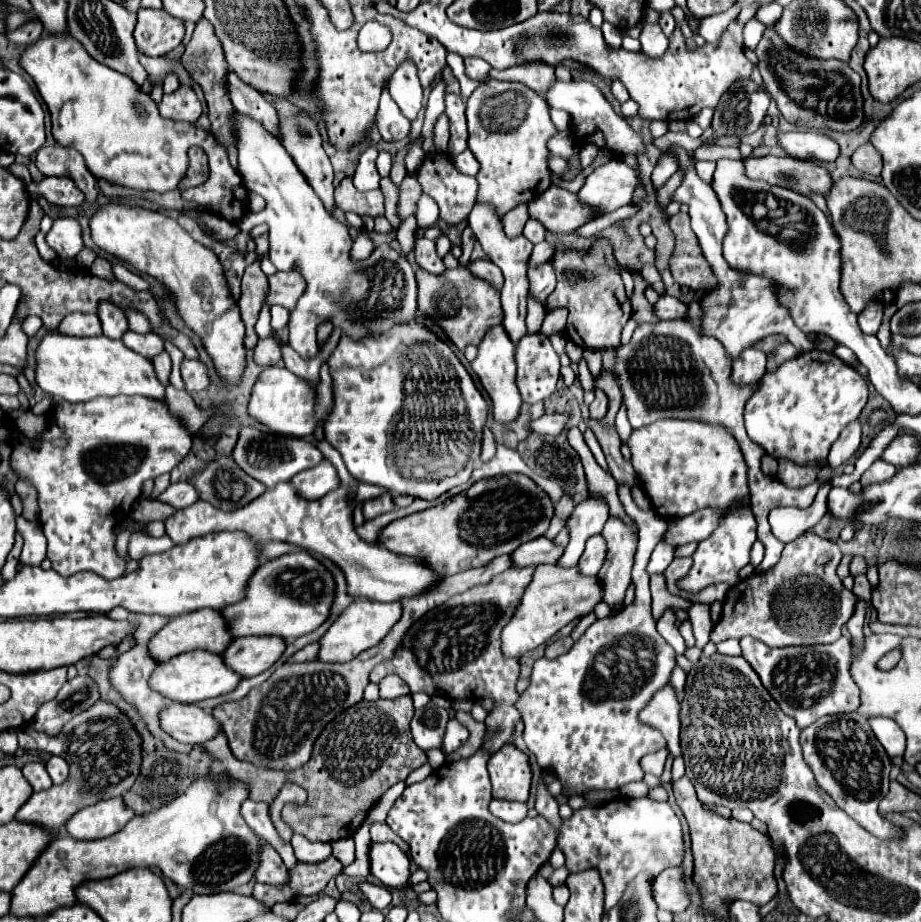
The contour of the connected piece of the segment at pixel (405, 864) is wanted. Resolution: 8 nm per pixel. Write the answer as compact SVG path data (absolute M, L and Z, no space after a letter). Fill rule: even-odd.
M372 843L370 847L372 875L392 889L410 889L410 859L394 843Z

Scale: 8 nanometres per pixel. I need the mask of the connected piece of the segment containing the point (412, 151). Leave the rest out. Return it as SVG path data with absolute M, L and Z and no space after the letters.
M414 143L414 145L410 145L410 149L408 149L406 157L404 157L406 169L414 173L414 171L420 167L420 163L422 163L422 157L424 157L424 151L422 151L422 147L416 147L416 143Z

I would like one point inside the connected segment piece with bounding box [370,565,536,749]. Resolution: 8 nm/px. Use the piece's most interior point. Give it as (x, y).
(455, 651)

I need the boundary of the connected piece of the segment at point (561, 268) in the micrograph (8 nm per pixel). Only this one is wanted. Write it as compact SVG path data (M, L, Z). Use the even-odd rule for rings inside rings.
M606 239L596 241L594 249L586 253L554 253L552 263L556 269L558 285L554 293L548 297L546 309L568 309L568 327L572 327L574 331L564 331L564 335L582 349L620 347L620 333L624 323L631 318L632 309L610 243ZM576 257L580 257L582 263L576 263Z

